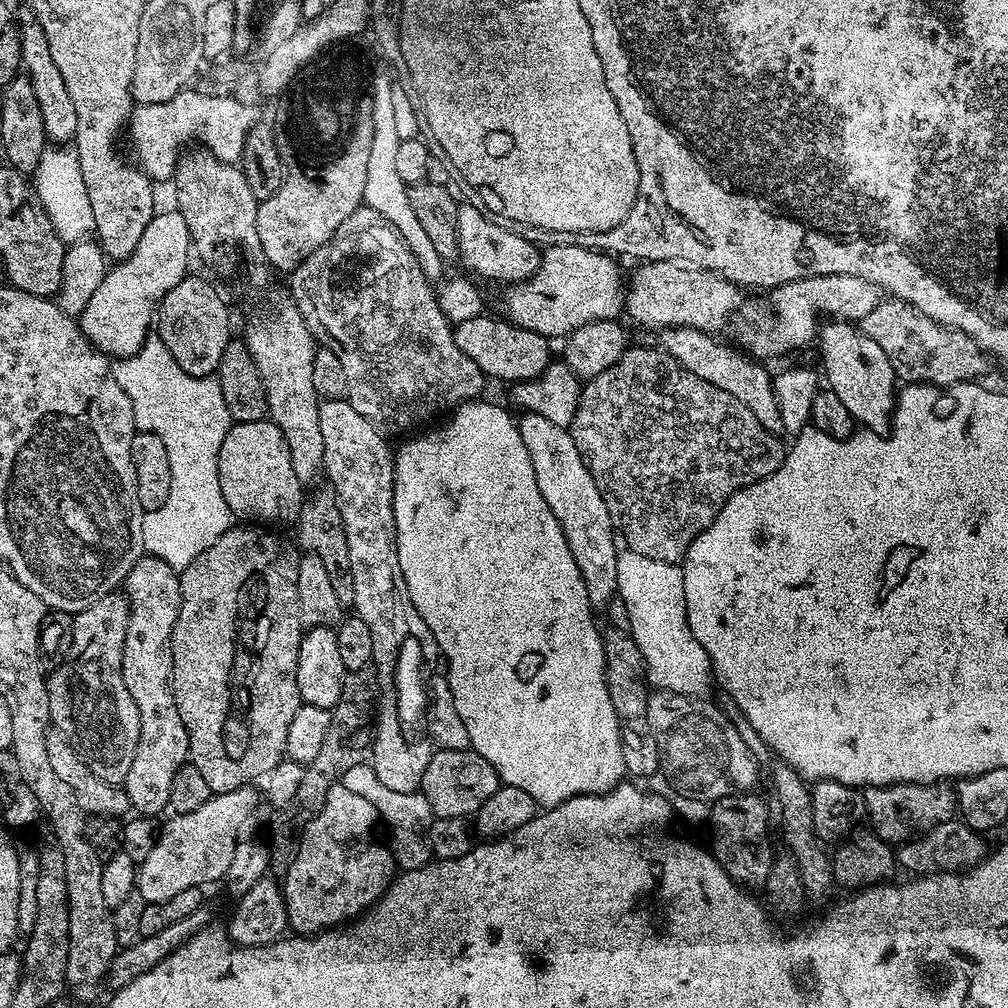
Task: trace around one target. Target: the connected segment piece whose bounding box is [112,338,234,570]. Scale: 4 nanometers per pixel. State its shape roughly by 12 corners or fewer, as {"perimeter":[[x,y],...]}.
{"perimeter":[[159,338],[112,373],[170,457],[145,553],[182,570],[234,524],[218,482],[219,380]]}

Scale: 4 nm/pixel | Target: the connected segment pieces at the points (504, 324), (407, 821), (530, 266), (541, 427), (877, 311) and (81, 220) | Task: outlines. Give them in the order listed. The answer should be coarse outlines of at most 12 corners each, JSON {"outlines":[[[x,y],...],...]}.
{"outlines":[[[489,314],[453,327],[485,377],[532,380],[549,337]],[[371,763],[350,766],[346,790],[366,798],[392,835],[400,872],[433,859],[434,815],[420,790],[390,790]],[[459,205],[459,259],[509,284],[540,268],[529,237]],[[518,423],[593,609],[618,596],[610,510],[568,428]],[[881,299],[858,327],[909,384],[963,384],[989,353],[965,332]],[[48,146],[32,176],[66,246],[95,233],[74,146]]]}

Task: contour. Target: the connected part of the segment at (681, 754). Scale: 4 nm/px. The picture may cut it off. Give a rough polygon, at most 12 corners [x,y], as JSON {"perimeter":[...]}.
{"perimeter":[[653,691],[660,771],[715,802],[752,792],[760,764],[707,699]]}

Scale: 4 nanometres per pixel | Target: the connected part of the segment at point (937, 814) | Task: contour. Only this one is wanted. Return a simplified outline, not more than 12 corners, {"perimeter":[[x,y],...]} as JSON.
{"perimeter":[[887,784],[862,795],[871,831],[893,846],[953,819],[955,791]]}

